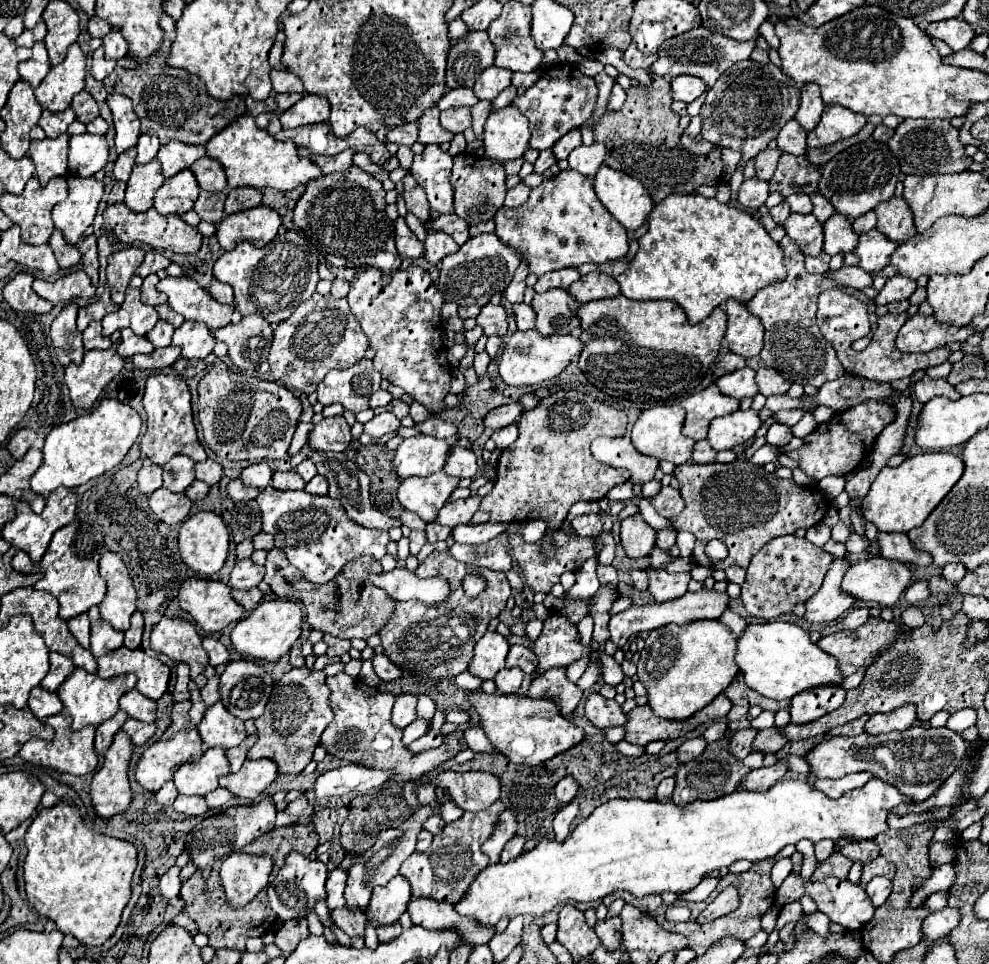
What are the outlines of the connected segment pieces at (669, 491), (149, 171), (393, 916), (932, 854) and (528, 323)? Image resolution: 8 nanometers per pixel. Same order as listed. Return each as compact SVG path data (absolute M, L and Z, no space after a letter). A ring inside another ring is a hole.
M664 486L654 498L652 498L652 506L656 508L656 512L664 518L672 518L674 514L680 514L680 510L684 508L684 500L680 498L680 492L676 488Z
M152 160L142 166L134 166L130 180L128 180L124 204L134 212L150 210L154 192L162 184L164 184L164 176L162 176L162 168L160 168L158 160Z
M400 874L394 876L386 886L374 888L372 900L368 906L368 922L376 926L388 926L396 922L408 908L410 902L410 886Z
M936 842L929 845L929 860L932 868L951 863L954 856L954 849L944 842Z
M514 304L514 314L516 314L516 324L518 324L518 330L530 330L534 328L534 322L536 322L536 314L534 310L528 306L528 304Z

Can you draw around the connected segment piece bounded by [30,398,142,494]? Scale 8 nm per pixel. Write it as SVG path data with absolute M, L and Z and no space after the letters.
M102 398L88 414L78 416L68 424L56 426L44 444L44 464L36 470L30 484L36 494L50 494L58 486L76 488L102 476L104 472L118 466L132 444L136 442L142 428L142 420L134 408L124 402Z

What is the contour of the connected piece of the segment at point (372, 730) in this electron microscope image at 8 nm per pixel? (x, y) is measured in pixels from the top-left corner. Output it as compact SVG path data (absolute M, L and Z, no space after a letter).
M344 672L326 678L326 686L330 688L330 706L334 710L334 720L326 726L322 734L322 742L328 750L338 760L344 762L356 762L368 768L390 768L394 770L394 780L396 782L406 782L408 778L420 778L422 774L434 770L436 766L452 760L460 752L460 742L458 738L454 740L444 740L438 748L426 750L422 754L412 754L406 750L402 744L402 730L392 724L392 706L396 696L380 692L370 686L362 686L358 678L352 678Z

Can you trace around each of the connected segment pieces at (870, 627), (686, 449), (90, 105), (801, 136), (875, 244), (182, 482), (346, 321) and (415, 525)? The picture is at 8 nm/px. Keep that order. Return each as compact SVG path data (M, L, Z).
M870 618L854 632L846 630L824 636L818 642L818 646L840 662L840 670L844 676L850 676L860 666L870 666L874 662L874 652L894 638L894 630L896 630L894 622Z
M679 404L658 405L650 408L650 410L644 410L640 414L640 418L636 420L634 428L632 428L632 434L630 434L632 436L632 444L636 446L638 452L654 456L658 460L668 460L668 462L672 462L676 466L684 464L684 462L690 462L694 440L686 438L682 434L684 416L686 416L684 408Z
M82 90L80 94L74 96L74 100L72 100L72 110L76 112L76 120L78 120L78 122L84 122L84 124L92 122L92 120L98 116L98 104L96 104L96 100L90 96L90 92L86 92L86 90Z
M794 119L786 122L781 128L776 142L778 148L786 154L794 154L794 156L806 154L806 130Z
M870 230L860 236L854 254L860 258L862 270L878 272L890 264L888 258L894 254L896 246L896 242L888 242L888 238L884 238L884 234L880 234L878 230Z
M176 456L164 466L164 488L170 492L184 492L194 480L194 462L186 456Z
M318 294L318 300L312 296L302 302L286 322L278 324L268 356L270 374L286 388L310 394L316 392L316 386L330 370L348 368L362 360L366 348L368 340L360 330L356 316L350 312L346 298Z
M404 512L402 516L400 516L400 520L408 526L408 528L412 528L412 530L426 530L426 522L418 516L418 514L414 514L414 512Z

